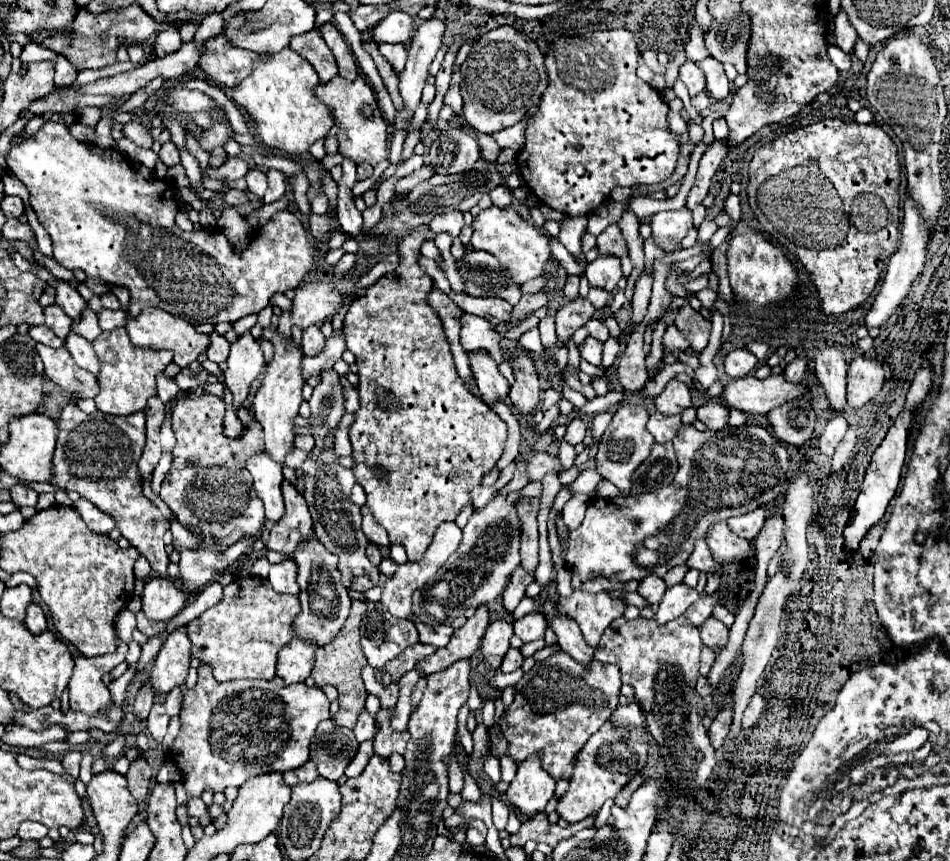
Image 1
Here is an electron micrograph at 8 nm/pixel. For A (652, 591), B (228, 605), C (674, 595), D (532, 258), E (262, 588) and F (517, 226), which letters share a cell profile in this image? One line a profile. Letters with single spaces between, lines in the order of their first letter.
A
B E
C
D F

